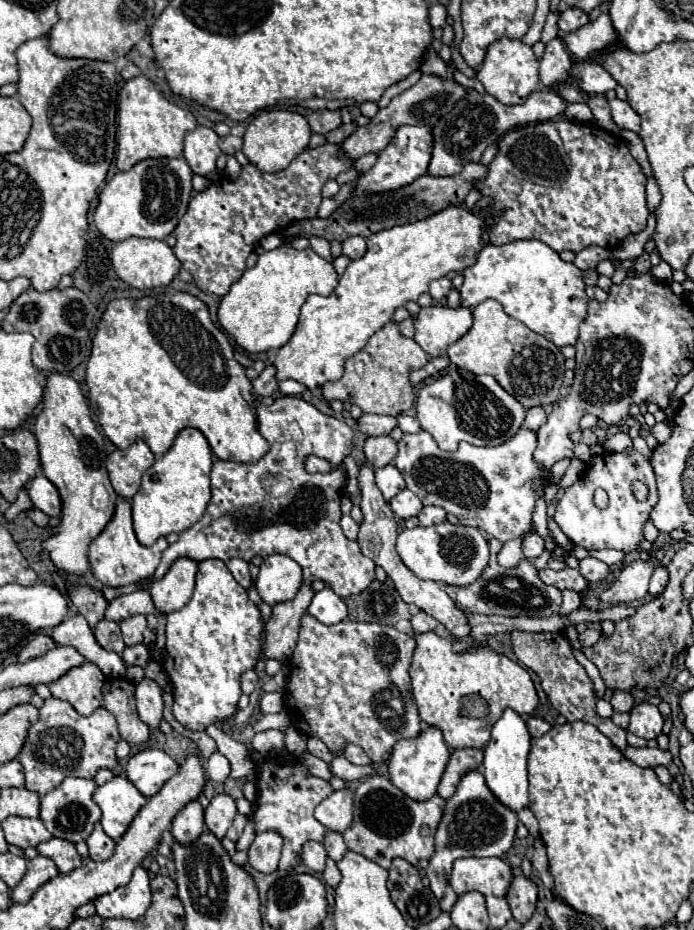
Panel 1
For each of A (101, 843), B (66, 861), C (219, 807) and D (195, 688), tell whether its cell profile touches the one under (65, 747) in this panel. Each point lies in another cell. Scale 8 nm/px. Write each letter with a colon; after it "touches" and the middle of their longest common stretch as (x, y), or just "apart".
A: apart
B: apart
C: apart
D: apart

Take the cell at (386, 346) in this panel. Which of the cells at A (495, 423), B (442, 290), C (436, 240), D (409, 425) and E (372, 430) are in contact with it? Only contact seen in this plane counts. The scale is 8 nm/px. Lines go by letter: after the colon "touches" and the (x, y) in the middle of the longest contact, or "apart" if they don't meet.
A: touches (415, 399)
B: apart
C: touches (354, 354)
D: touches (403, 412)
E: touches (379, 414)

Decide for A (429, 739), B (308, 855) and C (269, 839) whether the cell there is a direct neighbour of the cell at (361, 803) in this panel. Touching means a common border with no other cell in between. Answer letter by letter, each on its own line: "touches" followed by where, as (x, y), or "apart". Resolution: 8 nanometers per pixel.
A: touches (409, 796)
B: apart
C: apart

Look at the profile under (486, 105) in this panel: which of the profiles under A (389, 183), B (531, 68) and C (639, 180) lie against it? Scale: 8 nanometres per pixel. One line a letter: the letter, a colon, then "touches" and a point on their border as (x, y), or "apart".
A: touches (431, 150)
B: touches (510, 104)
C: touches (528, 123)

